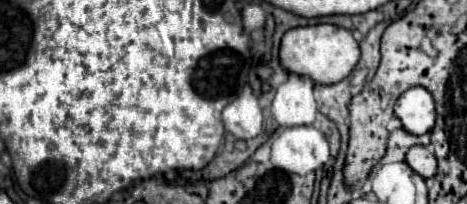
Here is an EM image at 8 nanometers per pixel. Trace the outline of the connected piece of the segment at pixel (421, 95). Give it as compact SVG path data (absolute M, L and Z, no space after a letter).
M425 87L407 89L395 103L395 117L411 135L429 133L435 125L433 95Z

